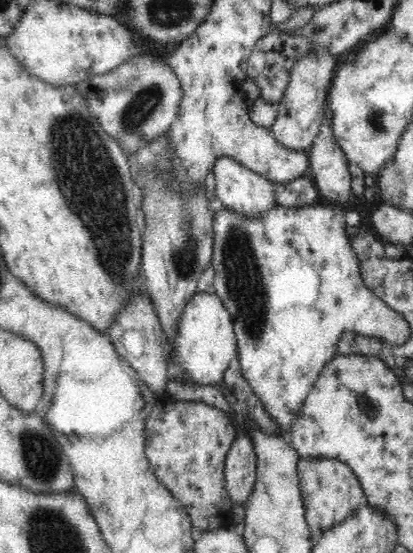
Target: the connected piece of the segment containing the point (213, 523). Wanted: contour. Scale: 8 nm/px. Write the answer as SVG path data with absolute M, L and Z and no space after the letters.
M200 401L157 402L145 420L146 457L159 482L179 501L190 516L192 525L203 530L216 530L233 525L233 505L225 488L225 458L237 430L227 413Z

